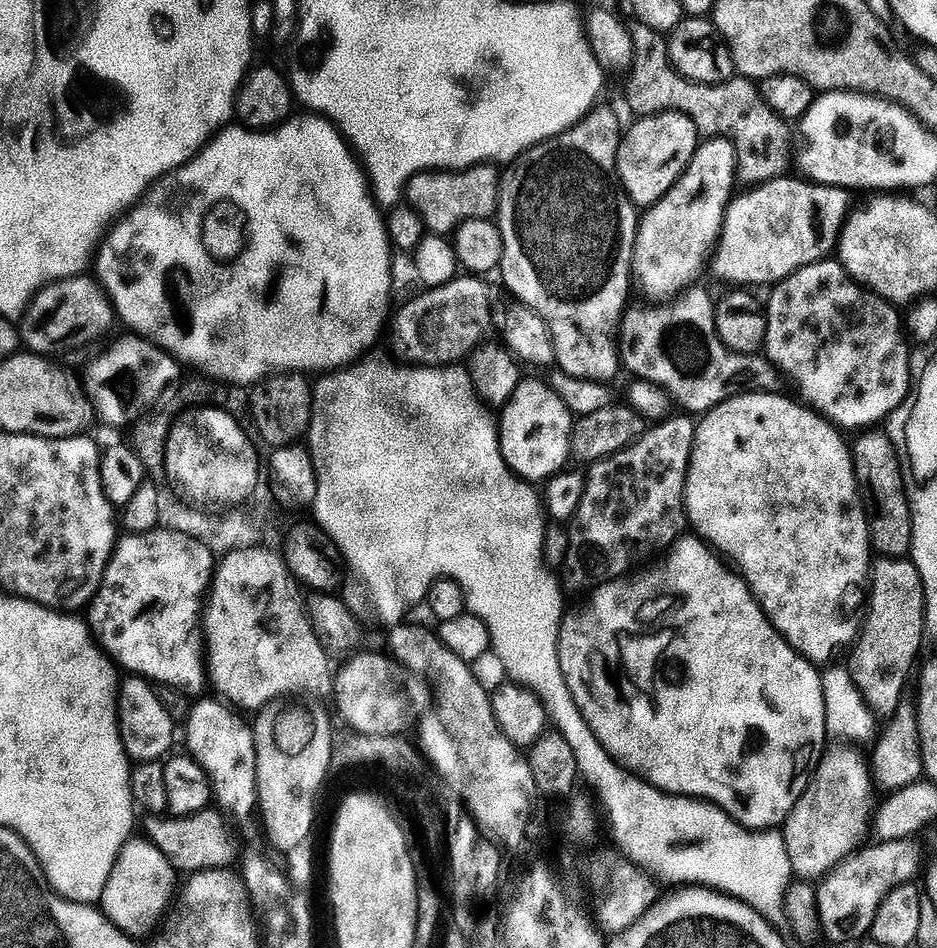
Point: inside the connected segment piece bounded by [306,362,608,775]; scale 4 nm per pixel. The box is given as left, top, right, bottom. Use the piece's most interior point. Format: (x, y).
(413, 487)

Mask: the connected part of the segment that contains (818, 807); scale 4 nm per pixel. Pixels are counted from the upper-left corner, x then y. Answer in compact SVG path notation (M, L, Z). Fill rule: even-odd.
M856 748L829 751L811 773L808 789L800 795L794 810L782 825L792 871L804 880L820 882L861 847L860 835L874 816L870 760Z

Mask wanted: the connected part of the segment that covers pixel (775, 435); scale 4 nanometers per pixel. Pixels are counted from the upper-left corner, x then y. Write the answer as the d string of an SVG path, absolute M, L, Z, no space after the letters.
M746 392L742 396L733 396L712 409L697 423L692 461L688 467L688 481L684 487L686 520L691 527L692 524L696 527L694 532L699 539L707 542L721 557L735 565L744 583L751 588L753 596L760 603L760 608L768 615L768 620L786 643L812 664L828 666L835 661L832 659L843 648L851 649L861 633L862 613L866 608L866 593L870 588L870 573L874 563L874 549L872 537L868 534L868 513L862 503L860 487L856 485L856 471L852 465L849 445L844 445L844 440L840 437L843 435L819 412L803 403L795 404L786 397L787 395L771 392Z

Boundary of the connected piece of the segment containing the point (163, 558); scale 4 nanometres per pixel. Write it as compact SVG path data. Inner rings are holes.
M167 530L147 532L144 536L125 535L117 543L104 571L104 581L87 609L86 620L90 631L101 649L123 671L125 668L125 673L143 676L160 686L179 689L189 697L199 697L204 684L206 688L206 656L201 641L200 644L196 641L196 634L198 638L213 579L214 555L194 538Z

